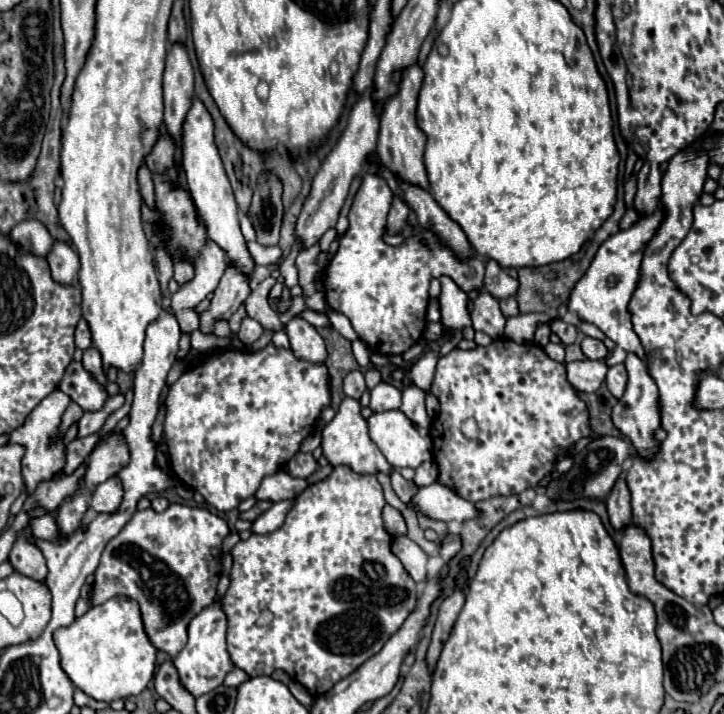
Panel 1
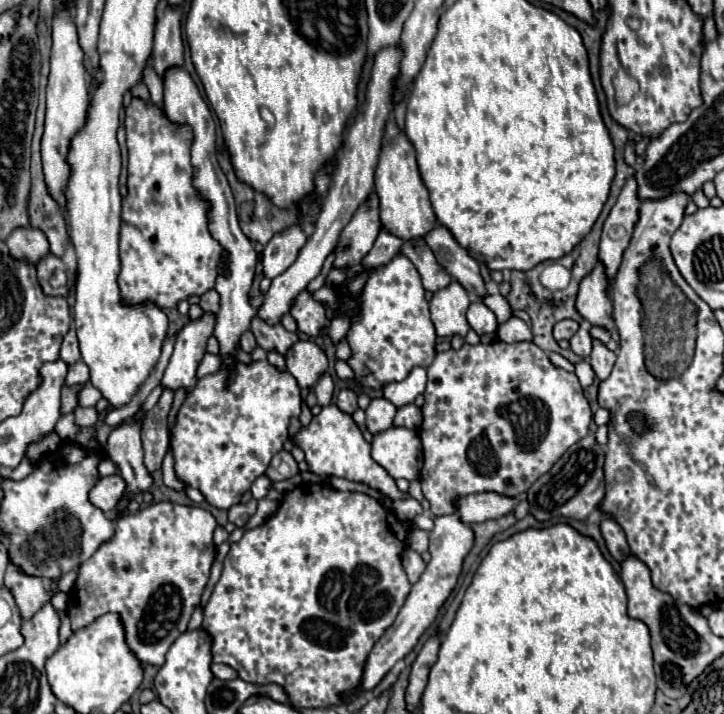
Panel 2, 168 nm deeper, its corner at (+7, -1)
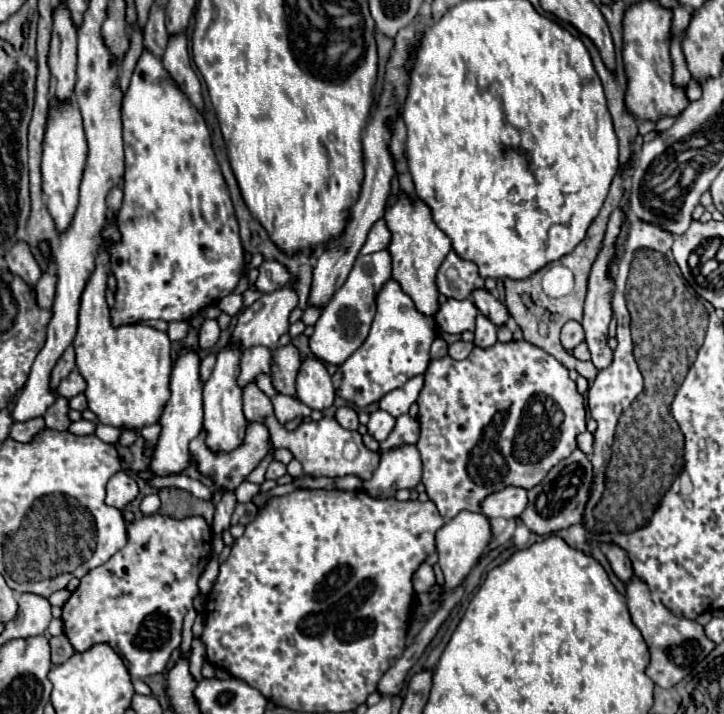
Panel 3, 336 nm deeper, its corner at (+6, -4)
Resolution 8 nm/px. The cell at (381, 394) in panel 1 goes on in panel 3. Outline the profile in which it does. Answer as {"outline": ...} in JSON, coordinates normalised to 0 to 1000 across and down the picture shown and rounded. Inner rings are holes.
{"outline":[[[529,574],[515,577],[512,585],[510,585],[510,594],[507,594],[510,608],[512,608],[521,619],[529,619],[529,616],[540,608],[543,599],[546,599],[546,585],[543,585],[540,580],[529,577]]]}

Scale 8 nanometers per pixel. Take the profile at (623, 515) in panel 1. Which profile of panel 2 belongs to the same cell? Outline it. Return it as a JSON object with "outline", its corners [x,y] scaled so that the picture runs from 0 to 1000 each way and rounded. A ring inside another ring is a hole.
{"outline":[[[834,718],[834,721],[831,721],[829,744],[831,744],[831,752],[834,752],[837,766],[840,766],[840,772],[845,775],[845,780],[848,780],[851,786],[859,786],[859,783],[870,775],[870,769],[867,769],[865,749],[862,749],[859,738],[851,732],[851,727],[848,727],[843,718]]]}

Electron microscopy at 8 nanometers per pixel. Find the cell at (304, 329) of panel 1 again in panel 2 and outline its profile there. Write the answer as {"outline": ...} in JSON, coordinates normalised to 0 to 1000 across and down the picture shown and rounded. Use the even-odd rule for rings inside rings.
{"outline":[[[412,478],[395,494],[395,517],[409,528],[414,542],[434,542],[436,531],[453,520],[453,506],[434,478]]]}

